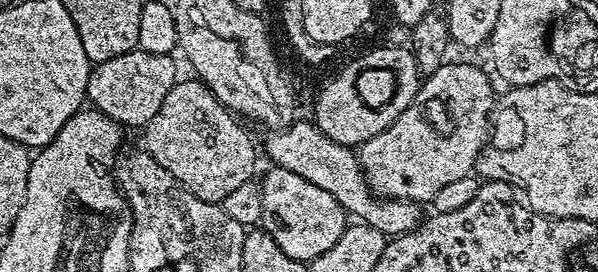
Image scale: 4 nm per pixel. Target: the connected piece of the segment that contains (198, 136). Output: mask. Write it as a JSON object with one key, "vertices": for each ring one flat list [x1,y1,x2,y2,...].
{"vertices":[[197,78,189,79,179,79,168,90,160,110,146,124,144,148,196,198,221,204,232,190,255,179,254,140,238,125,241,123,234,113,214,97,208,85]]}

